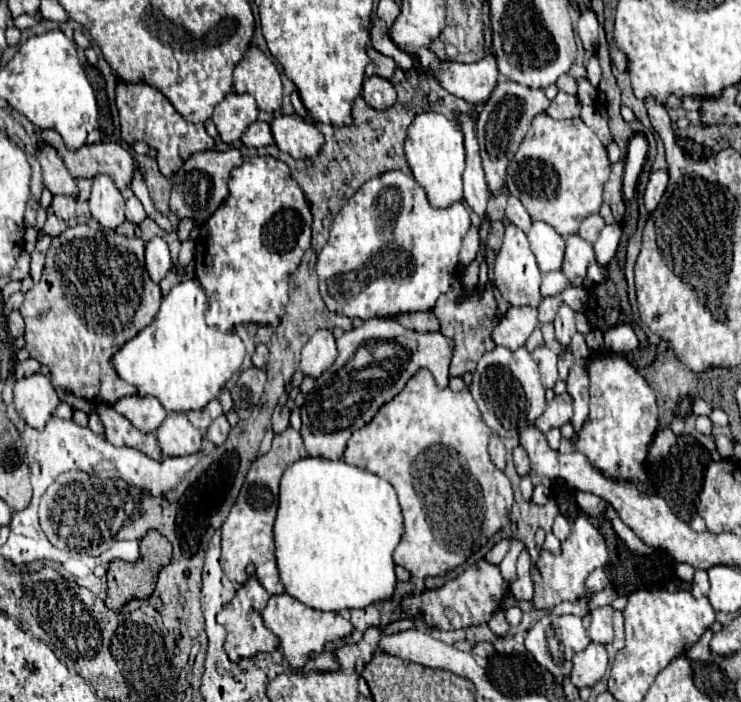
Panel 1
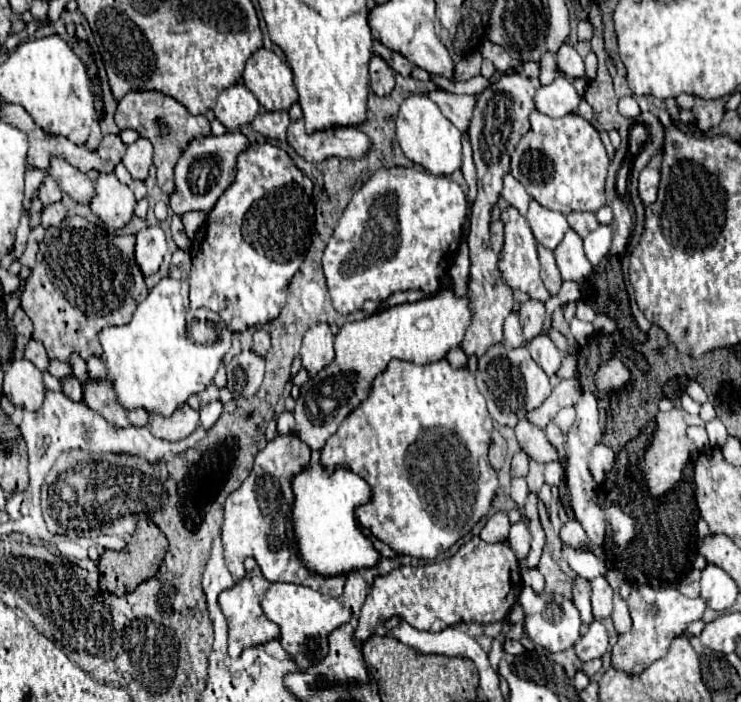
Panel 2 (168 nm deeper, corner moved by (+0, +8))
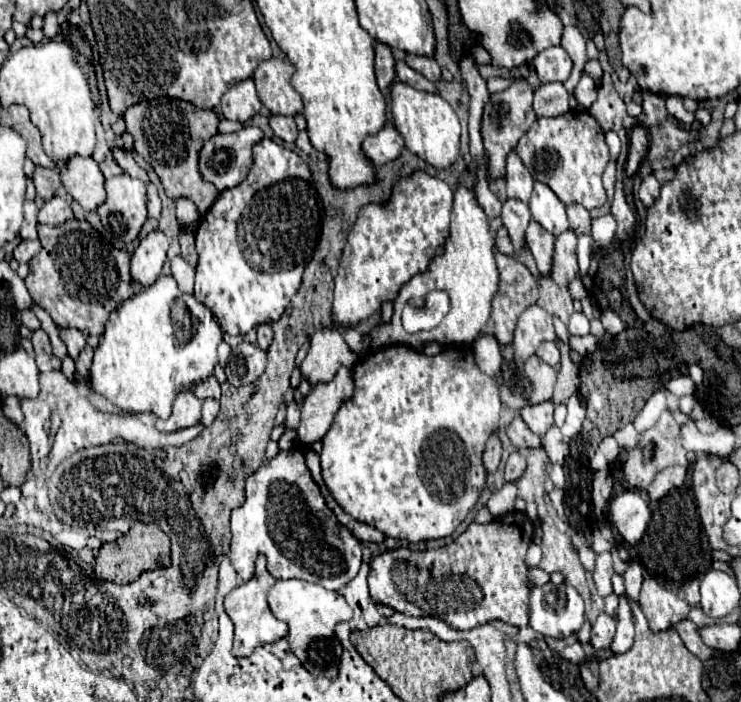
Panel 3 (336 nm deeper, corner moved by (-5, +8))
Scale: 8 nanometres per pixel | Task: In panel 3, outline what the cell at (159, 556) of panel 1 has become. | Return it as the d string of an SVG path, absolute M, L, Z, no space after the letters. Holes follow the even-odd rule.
M133 523L129 533L119 537L113 543L105 543L99 549L99 555L95 559L95 575L101 581L111 581L111 583L133 583L139 579L141 573L151 571L151 569L161 569L161 567L169 567L171 559L171 541L169 537L155 525L155 523Z

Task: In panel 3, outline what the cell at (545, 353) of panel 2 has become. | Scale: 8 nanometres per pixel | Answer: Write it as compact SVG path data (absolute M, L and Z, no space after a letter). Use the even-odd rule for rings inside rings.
M541 343L537 349L537 357L543 359L551 367L559 365L559 349L555 343Z

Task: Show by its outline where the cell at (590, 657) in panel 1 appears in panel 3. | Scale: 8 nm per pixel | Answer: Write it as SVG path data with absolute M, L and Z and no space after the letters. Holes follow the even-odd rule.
M601 613L597 617L597 621L593 623L591 629L591 645L599 651L599 649L609 649L611 641L615 635L615 619L609 617L607 613Z

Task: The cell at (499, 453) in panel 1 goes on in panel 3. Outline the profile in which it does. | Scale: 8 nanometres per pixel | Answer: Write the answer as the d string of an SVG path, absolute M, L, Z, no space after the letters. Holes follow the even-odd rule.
M493 433L487 441L487 447L483 451L483 463L485 463L485 469L489 473L497 471L499 467L499 461L501 461L501 453L503 453L503 447L501 447L501 439Z

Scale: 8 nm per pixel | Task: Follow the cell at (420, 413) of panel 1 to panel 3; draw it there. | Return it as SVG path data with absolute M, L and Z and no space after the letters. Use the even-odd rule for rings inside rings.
M389 345L379 351L361 355L355 365L353 365L353 379L355 379L355 393L353 397L341 405L331 429L323 437L323 451L321 451L321 471L323 471L323 481L329 487L331 495L337 499L337 503L357 521L367 523L377 527L385 537L409 541L409 543L421 543L429 539L443 539L453 535L453 531L463 523L467 513L475 507L483 487L487 485L487 469L483 465L483 449L487 439L497 433L499 427L499 411L501 411L501 401L499 401L499 391L497 383L493 377L485 375L479 371L479 367L473 361L471 349L465 347L447 347L443 353L435 357L427 357L421 351L415 351L405 345Z

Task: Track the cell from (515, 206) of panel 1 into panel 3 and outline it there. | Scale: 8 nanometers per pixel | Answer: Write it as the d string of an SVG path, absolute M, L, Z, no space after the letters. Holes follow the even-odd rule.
M515 151L509 153L507 157L507 195L513 199L519 199L523 203L529 203L531 193L533 193L533 177L531 173L523 167L521 159L517 157Z

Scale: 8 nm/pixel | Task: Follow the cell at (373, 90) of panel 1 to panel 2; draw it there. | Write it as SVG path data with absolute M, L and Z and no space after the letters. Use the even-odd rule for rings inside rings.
M380 55L370 59L370 87L376 95L388 95L394 89L394 71Z

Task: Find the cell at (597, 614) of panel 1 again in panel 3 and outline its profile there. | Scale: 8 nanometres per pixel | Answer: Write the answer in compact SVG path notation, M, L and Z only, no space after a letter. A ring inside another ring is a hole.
M603 551L597 555L595 561L595 569L593 569L593 581L597 587L597 593L601 597L607 597L613 593L611 589L611 575L613 575L613 561L611 561L611 553Z

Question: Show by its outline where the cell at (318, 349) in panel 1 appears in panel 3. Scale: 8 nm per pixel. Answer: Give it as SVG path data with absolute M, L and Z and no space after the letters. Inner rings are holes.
M337 327L317 329L311 337L311 347L301 363L301 375L311 383L327 383L331 381L339 367L353 365L355 353L343 341L343 335Z

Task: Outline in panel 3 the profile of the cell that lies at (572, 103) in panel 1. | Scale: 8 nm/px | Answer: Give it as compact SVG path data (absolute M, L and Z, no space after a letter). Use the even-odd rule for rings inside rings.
M545 83L535 91L533 109L539 117L559 117L571 109L569 99L571 93L563 83Z

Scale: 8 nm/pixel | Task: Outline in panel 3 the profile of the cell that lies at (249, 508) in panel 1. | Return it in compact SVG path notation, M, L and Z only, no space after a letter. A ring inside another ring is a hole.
M299 449L279 451L271 461L263 463L255 473L247 477L245 485L245 503L231 513L231 551L229 559L237 575L243 581L253 577L253 563L259 553L267 557L267 571L275 579L303 579L317 583L325 589L345 587L361 567L361 545L359 541L337 521L335 513L327 507L325 499L319 493L317 483L311 479L311 473L305 463L305 455Z

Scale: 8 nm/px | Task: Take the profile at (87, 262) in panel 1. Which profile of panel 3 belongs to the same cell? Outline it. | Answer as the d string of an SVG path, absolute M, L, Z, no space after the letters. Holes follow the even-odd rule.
M67 221L63 225L39 225L39 241L41 251L29 263L29 275L25 277L25 285L33 301L43 307L59 329L79 329L83 335L103 335L105 321L109 315L131 299L133 293L133 279L129 273L129 253L125 249L117 249L111 243L103 241L99 231L89 225L87 221Z

